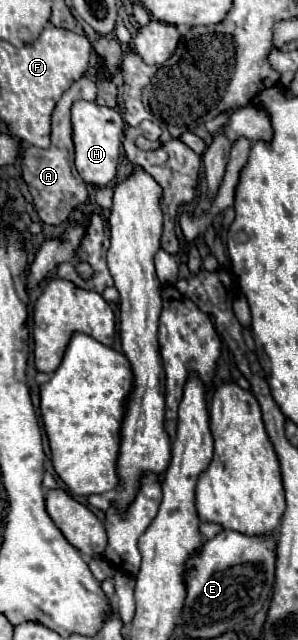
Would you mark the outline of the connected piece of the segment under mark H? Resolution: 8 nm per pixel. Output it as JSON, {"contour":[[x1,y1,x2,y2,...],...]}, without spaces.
{"contour":[[77,101,71,107,71,125,73,125,73,143,75,143,75,167,89,185,105,187,115,179,117,159,121,147,123,119,115,109,101,107,89,101]]}

